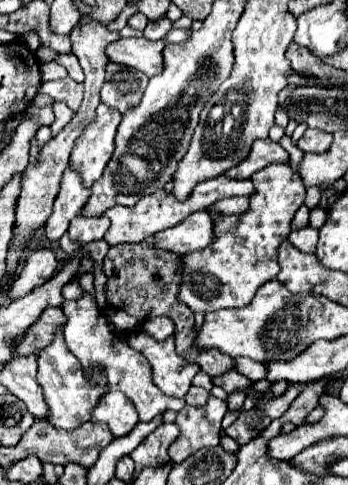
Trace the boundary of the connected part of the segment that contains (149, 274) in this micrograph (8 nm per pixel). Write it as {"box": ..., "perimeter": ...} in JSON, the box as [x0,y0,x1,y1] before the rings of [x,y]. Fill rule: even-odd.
{"box":[102,239,234,377],"perimeter":[[[146,239],[142,243],[122,243],[114,245],[108,255],[104,257],[102,271],[106,273],[106,299],[114,309],[126,309],[132,313],[132,317],[140,317],[142,321],[146,317],[168,317],[174,321],[176,331],[176,351],[184,357],[190,359],[192,363],[200,365],[204,373],[210,377],[222,375],[230,369],[234,369],[232,357],[226,353],[220,353],[218,349],[208,349],[208,351],[198,351],[196,347],[196,329],[194,329],[194,313],[182,305],[176,299],[178,285],[180,285],[180,275],[178,275],[178,265],[180,265],[180,255],[176,253],[166,253],[154,249],[154,239]]]}

